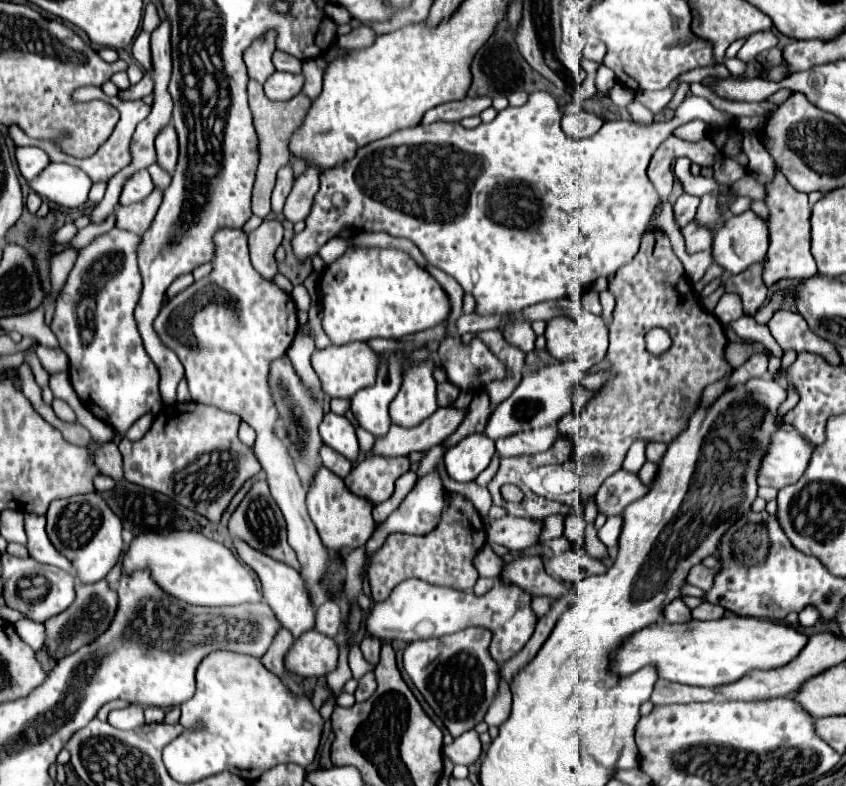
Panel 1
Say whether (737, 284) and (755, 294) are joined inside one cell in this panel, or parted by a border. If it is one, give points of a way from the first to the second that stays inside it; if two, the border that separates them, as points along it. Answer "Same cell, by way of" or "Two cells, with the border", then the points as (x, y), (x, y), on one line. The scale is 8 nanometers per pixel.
Same cell, by way of (747, 290)

